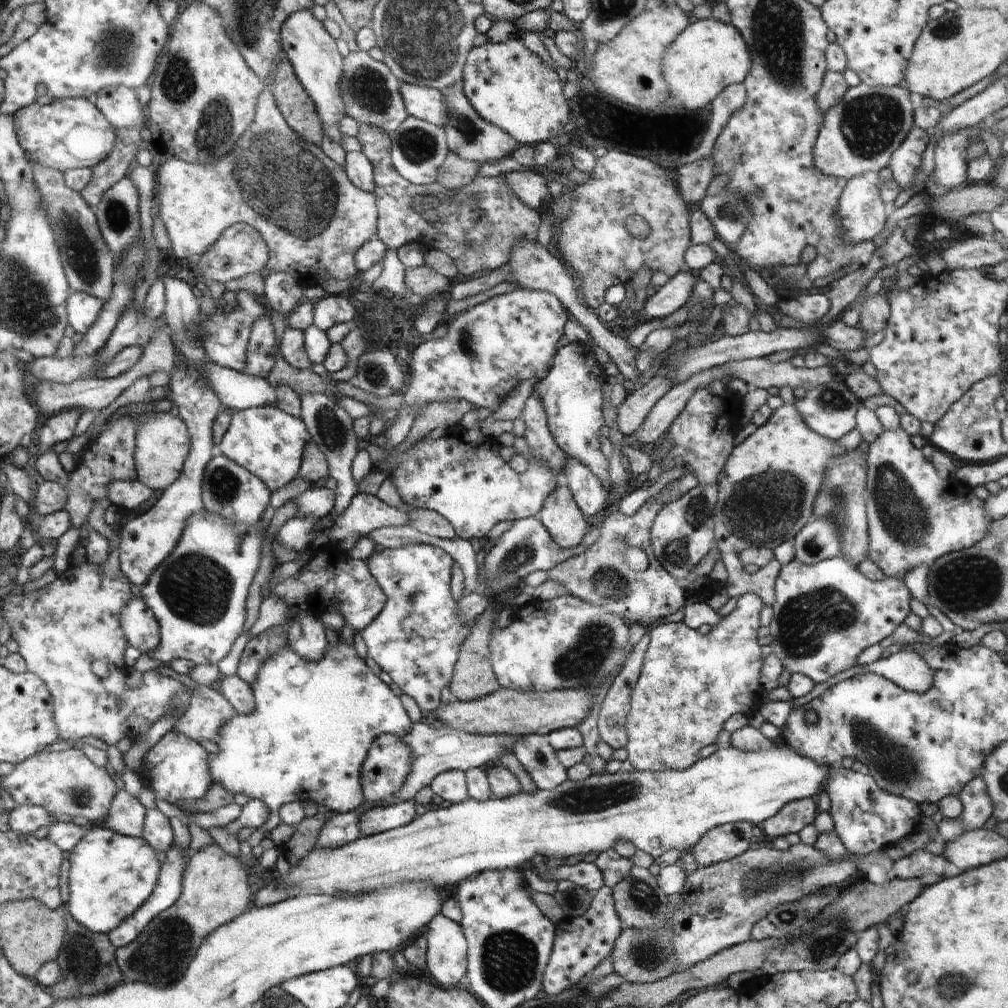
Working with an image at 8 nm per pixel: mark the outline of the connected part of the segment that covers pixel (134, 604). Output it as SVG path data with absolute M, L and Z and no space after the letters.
M134 596L122 610L122 626L133 646L142 653L154 652L162 644L159 618L144 596Z

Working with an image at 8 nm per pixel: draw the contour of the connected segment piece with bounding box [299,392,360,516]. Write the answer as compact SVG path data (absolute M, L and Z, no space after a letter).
M304 392L300 394L301 413L300 418L306 424L306 429L311 436L311 440L317 443L318 450L325 453L325 457L329 463L329 476L332 476L337 482L335 493L337 494L336 508L333 510L332 516L342 514L352 498L360 492L357 483L352 478L351 464L356 456L358 449L359 437L354 432L352 426L353 419L350 414L339 405L335 398L330 398L326 394L310 394Z

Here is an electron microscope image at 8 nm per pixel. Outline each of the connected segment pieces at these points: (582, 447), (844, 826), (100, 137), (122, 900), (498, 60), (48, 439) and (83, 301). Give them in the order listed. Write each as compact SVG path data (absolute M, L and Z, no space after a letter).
M568 344L558 349L553 368L534 386L546 411L547 424L556 444L566 455L582 462L598 477L606 494L610 486L609 461L600 450L599 432L604 426L602 416L602 386L608 377L596 360L594 350L580 344Z
M842 766L830 767L830 770L833 771L832 780L826 790L831 800L829 813L833 818L836 834L850 854L867 855L880 851L915 832L914 820L917 821L921 815L915 802L884 792L869 772L863 774Z
M56 98L45 105L34 101L15 117L18 138L21 138L31 163L42 162L58 172L94 168L114 152L118 142L117 127L89 98Z
M96 826L71 851L70 912L78 922L98 934L109 934L145 906L161 880L163 862L144 837L118 834Z
M517 35L505 42L490 40L468 52L464 67L464 86L470 106L477 110L486 122L513 135L522 145L537 145L564 132L568 118L569 102L562 94L558 74L548 68L536 53L528 50Z
M80 408L80 410L74 411L66 410L57 416L50 417L41 428L40 446L42 446L42 451L52 450L60 442L68 442L68 440L70 442L76 436L78 420L86 412L88 410Z
M73 291L68 301L68 307L70 325L74 328L76 334L78 332L88 334L89 330L97 324L105 306L106 303L96 296Z

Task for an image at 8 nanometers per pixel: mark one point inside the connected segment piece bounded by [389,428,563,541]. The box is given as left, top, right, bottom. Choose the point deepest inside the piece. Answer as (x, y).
(473, 489)

